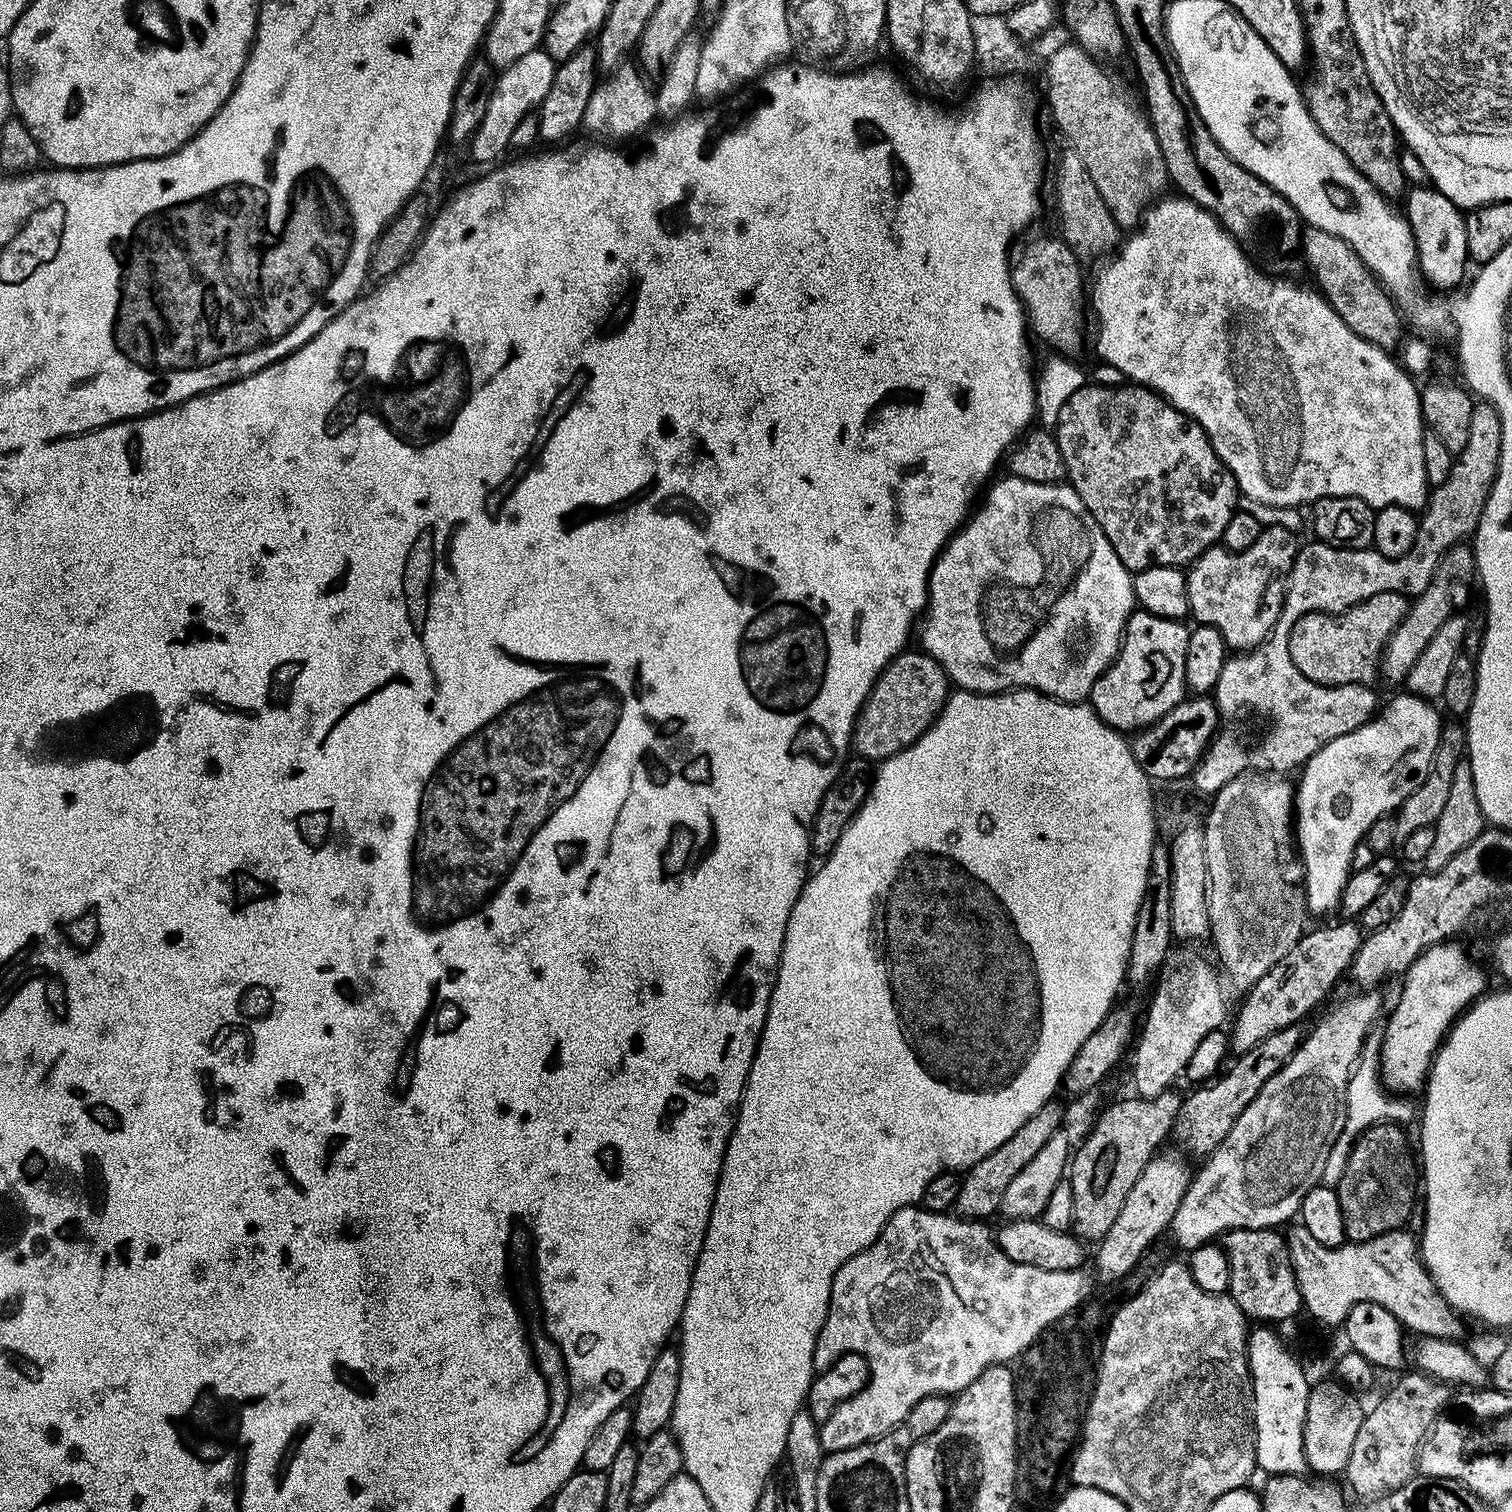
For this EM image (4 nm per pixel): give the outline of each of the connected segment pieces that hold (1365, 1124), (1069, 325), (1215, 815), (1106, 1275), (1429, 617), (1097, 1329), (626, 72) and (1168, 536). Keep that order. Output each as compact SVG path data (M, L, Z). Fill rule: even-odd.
M1369 1038L1364 1042L1364 1049L1360 1052L1360 1061L1356 1069L1352 1071L1350 1086L1346 1094L1346 1114L1348 1121L1338 1138L1334 1142L1334 1150L1330 1150L1330 1158L1326 1158L1326 1170L1322 1170L1322 1181L1325 1185L1334 1186L1342 1178L1342 1170L1346 1170L1348 1156L1352 1152L1352 1145L1356 1143L1356 1137L1361 1136L1367 1128L1373 1128L1381 1122L1395 1122L1401 1126L1415 1121L1418 1116L1418 1108L1411 1104L1409 1097L1404 1094L1389 1094L1380 1079L1380 1040Z
M1056 234L1030 241L1024 248L1024 257L1011 265L1012 289L1020 295L1030 317L1031 331L1064 354L1072 354L1084 344L1086 276L1084 280L1080 267L1076 253Z
M1246 772L1242 776L1234 777L1230 782L1226 782L1226 786L1222 786L1220 792L1215 793L1215 795L1211 797L1212 809L1208 812L1208 821L1205 819L1202 824L1204 830L1204 849L1206 850L1206 870L1208 871L1208 913L1210 914L1210 926L1208 930L1210 933L1210 941L1212 940L1213 946L1216 947L1216 956L1220 959L1220 964L1224 967L1225 974L1228 975L1241 990L1249 989L1253 984L1258 982L1267 971L1270 971L1276 963L1281 962L1286 954L1290 953L1290 950L1294 948L1294 944L1305 934L1306 926L1304 926L1304 919L1309 919L1310 916L1308 902L1304 899L1304 886L1302 883L1304 879L1304 869L1299 859L1294 858L1294 784L1293 781L1290 782L1288 779L1289 777L1287 775L1277 774L1275 772Z
M1157 1154L1142 1170L1138 1182L1134 1182L1134 1190L1126 1194L1126 1202L1122 1202L1122 1211L1118 1214L1114 1226L1106 1230L1106 1234L1098 1241L1100 1248L1096 1252L1096 1272L1104 1280L1120 1280L1140 1259L1144 1251L1159 1238L1165 1235L1171 1225L1174 1214L1186 1194L1188 1185L1192 1183L1193 1173L1176 1156Z
M1467 543L1456 544L1445 554L1434 574L1432 585L1409 603L1408 613L1384 645L1383 655L1379 659L1381 677L1385 676L1390 683L1398 685L1406 680L1411 667L1418 661L1418 656L1426 649L1434 634L1442 631L1443 623L1457 615L1461 611L1460 607L1467 602L1468 587L1474 584L1475 571L1476 558L1473 549Z
M1085 1303L1075 1312L1063 1316L1056 1321L1052 1327L1047 1328L1043 1336L1024 1351L1020 1372L1015 1377L1016 1382L1016 1499L1021 1505L1032 1506L1032 1504L1046 1504L1052 1506L1070 1487L1070 1473L1072 1470L1072 1457L1078 1441L1084 1430L1084 1413L1088 1410L1088 1404L1092 1401L1092 1391L1096 1388L1096 1369L1100 1367L1104 1339L1108 1333L1108 1322L1112 1319L1113 1309L1104 1304Z
M625 62L615 72L605 75L590 94L590 102L586 102L583 131L604 140L620 142L616 140L630 138L640 133L651 120L655 121L656 93L653 85L648 85L644 79L645 73L632 62Z
M1088 382L1084 388L1075 390L1074 394L1067 399L1066 404L1062 406L1054 427L1054 435L1068 471L1067 483L1071 484L1073 490L1078 494L1078 498L1082 498L1086 510L1090 510L1090 514L1096 519L1098 526L1102 526L1102 534L1106 534L1110 546L1114 546L1114 554L1118 554L1122 566L1126 566L1129 572L1135 574L1147 568L1153 568L1156 564L1187 566L1200 557L1207 548L1217 547L1223 541L1226 525L1230 523L1230 518L1238 510L1238 504L1236 504L1238 489L1234 474L1220 461L1210 438L1204 433L1200 423L1185 412L1179 412L1159 392L1154 392L1151 388L1135 382L1124 382L1115 387Z

